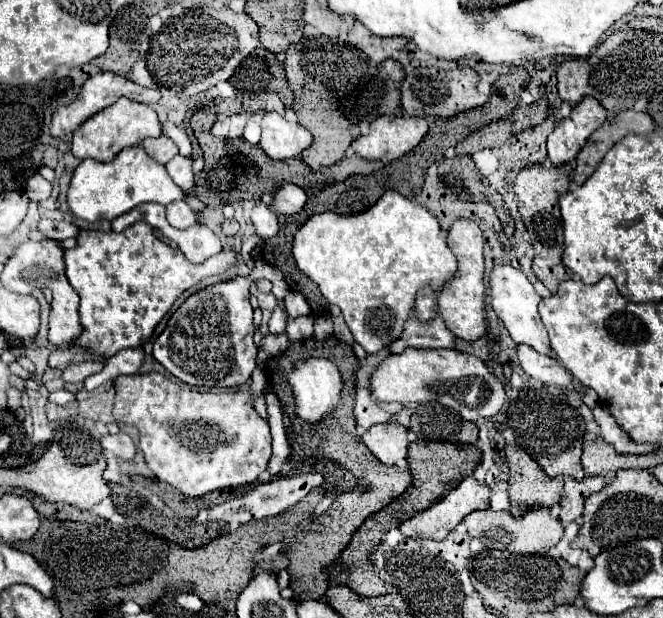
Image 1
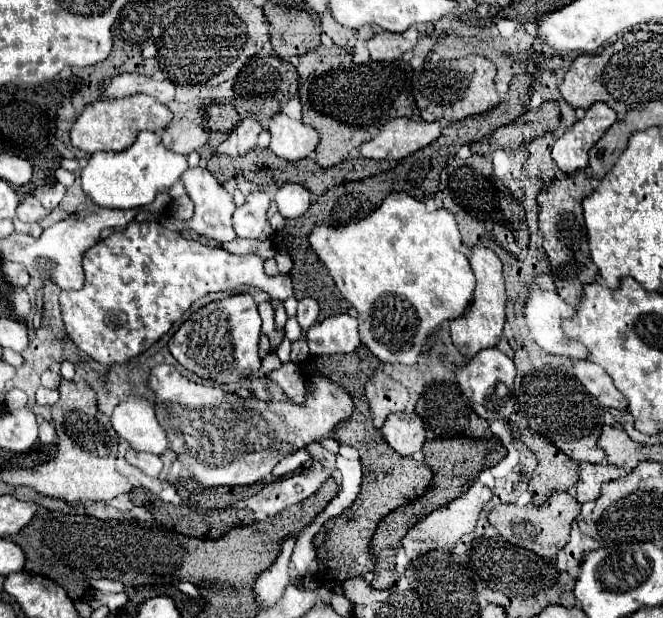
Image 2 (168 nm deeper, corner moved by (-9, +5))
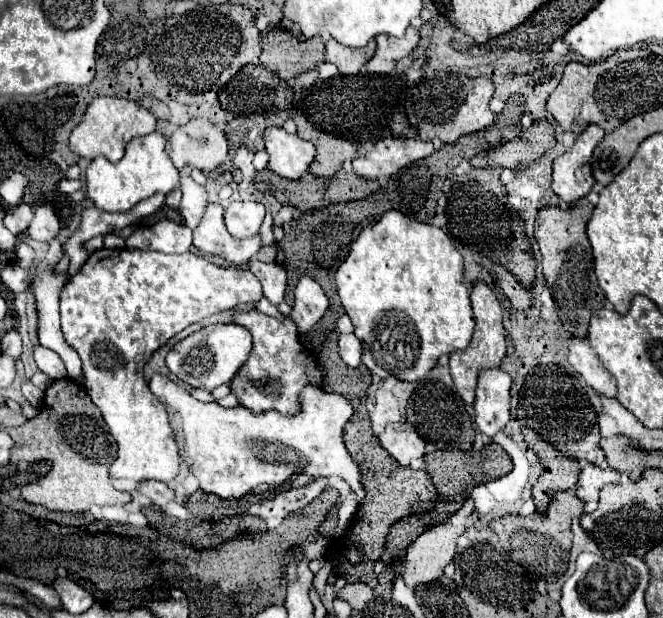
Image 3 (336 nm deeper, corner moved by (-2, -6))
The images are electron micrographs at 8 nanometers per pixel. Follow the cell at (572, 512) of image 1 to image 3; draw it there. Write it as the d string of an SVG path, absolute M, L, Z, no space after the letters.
M584 464L578 484L576 484L576 494L582 502L596 502L602 486L606 484L618 484L620 474L612 468L600 468L594 464Z

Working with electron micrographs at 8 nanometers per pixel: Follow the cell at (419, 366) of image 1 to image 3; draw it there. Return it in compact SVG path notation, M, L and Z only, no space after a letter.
M488 368L478 374L474 424L486 434L494 436L510 420L510 376L502 368Z

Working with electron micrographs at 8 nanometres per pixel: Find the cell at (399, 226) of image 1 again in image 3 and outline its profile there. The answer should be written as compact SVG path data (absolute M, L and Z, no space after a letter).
M390 210L386 212L378 222L374 222L370 228L364 228L360 232L360 236L352 242L350 246L350 252L348 256L344 258L344 262L338 266L334 278L336 278L336 284L338 284L338 296L340 296L340 302L346 310L346 314L350 316L352 324L354 324L354 334L356 338L362 342L362 364L368 366L368 370L380 378L386 378L386 376L396 376L400 380L418 380L422 376L428 374L428 370L438 362L438 358L442 354L450 354L450 352L456 352L456 350L464 350L468 344L470 344L470 338L472 338L472 332L474 332L474 314L472 314L472 306L470 306L470 298L468 298L468 288L462 284L462 272L460 272L460 252L454 248L452 240L446 236L446 232L442 228L436 228L436 226L430 226L430 224L422 224L422 222L416 222L408 216L404 216L402 212L398 210Z

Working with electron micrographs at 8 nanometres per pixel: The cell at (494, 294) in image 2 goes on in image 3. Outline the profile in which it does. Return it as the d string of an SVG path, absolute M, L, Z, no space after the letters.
M482 280L472 282L470 290L472 290L470 300L472 300L472 310L474 310L474 318L476 318L476 330L474 330L474 336L472 336L472 342L468 344L468 348L450 354L452 380L454 380L454 386L456 386L458 394L462 396L462 400L466 404L474 402L474 388L476 388L478 372L482 368L500 366L500 360L506 356L506 340L504 340L504 328L502 328L502 308L500 308L500 302L498 302L494 290L490 286L486 286L486 282L482 282Z

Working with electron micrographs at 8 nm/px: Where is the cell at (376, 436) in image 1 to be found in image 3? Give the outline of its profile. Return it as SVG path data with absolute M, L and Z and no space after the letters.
M388 424L378 436L382 448L402 466L410 466L414 458L422 458L426 442L410 424Z

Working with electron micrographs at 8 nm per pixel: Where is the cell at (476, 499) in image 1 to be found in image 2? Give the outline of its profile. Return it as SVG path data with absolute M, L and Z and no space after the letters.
M475 481L471 485L471 489L461 495L459 499L439 507L437 511L433 511L431 515L427 515L423 521L419 521L405 537L403 537L403 547L407 551L407 557L409 559L417 559L419 555L425 555L433 549L445 549L445 551L451 551L455 547L455 543L469 531L475 529L477 525L477 517L481 513L481 507L493 497L493 491L489 487L485 487L481 481Z

